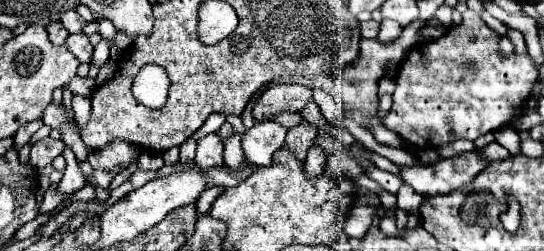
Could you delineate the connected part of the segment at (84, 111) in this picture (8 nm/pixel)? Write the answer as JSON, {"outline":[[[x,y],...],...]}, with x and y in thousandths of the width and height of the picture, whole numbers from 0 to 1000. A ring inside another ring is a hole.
{"outline":[[[145,378],[134,382],[134,446],[138,478],[142,478],[142,510],[153,518],[153,502],[160,502],[167,454],[167,398],[162,390],[147,390]]]}

